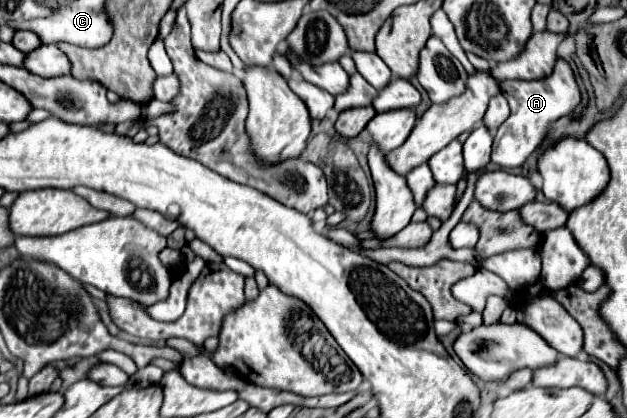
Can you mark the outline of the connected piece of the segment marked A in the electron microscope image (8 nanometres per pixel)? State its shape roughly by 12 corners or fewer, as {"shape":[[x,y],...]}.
{"shape":[[571,65],[503,81],[511,115],[491,161],[521,167],[549,125],[581,105]]}

